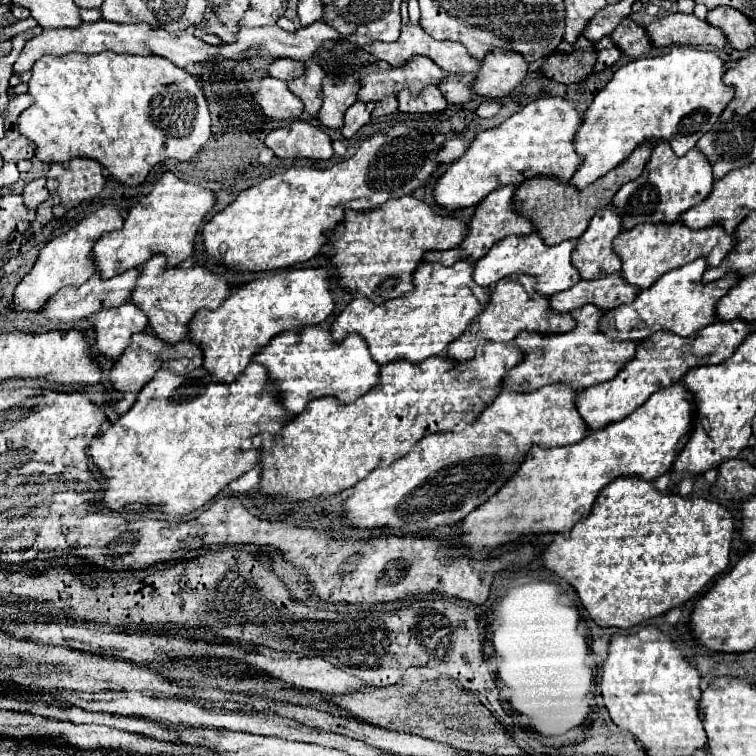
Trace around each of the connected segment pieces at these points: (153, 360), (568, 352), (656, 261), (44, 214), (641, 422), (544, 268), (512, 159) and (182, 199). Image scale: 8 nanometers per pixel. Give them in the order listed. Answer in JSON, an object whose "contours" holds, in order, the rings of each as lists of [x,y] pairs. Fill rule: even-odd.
{"contours":[[[[138,332],[138,334],[132,336],[130,346],[124,350],[124,354],[114,364],[114,368],[110,372],[110,380],[112,380],[116,390],[122,390],[122,392],[140,392],[168,360],[196,358],[196,356],[202,358],[202,348],[196,342],[192,342],[192,340],[182,340],[182,342],[176,342],[176,344],[168,344],[168,342],[160,340],[152,332]]],[[[586,304],[582,308],[572,310],[576,320],[576,328],[564,334],[538,334],[538,332],[520,332],[514,338],[518,348],[524,348],[524,360],[508,372],[502,390],[514,392],[530,392],[554,382],[566,382],[576,390],[584,390],[588,386],[612,380],[626,362],[630,362],[636,354],[636,344],[630,340],[610,340],[600,330],[600,316],[604,310],[594,304]]],[[[676,220],[672,224],[668,224],[668,222],[638,224],[630,230],[622,230],[614,240],[614,248],[622,260],[624,280],[628,280],[628,284],[644,290],[644,288],[652,286],[662,274],[666,274],[674,268],[680,268],[680,266],[696,260],[698,256],[706,256],[710,266],[718,266],[722,262],[722,258],[728,252],[732,252],[734,242],[736,242],[736,232],[728,234],[724,230],[724,226],[720,226],[720,224],[712,224],[712,226],[706,226],[700,230],[690,230],[680,220]]],[[[46,200],[42,202],[38,208],[36,208],[36,224],[48,224],[52,220],[52,206],[54,206],[54,200]]],[[[674,382],[664,390],[654,392],[640,408],[636,408],[630,416],[612,422],[600,430],[590,430],[582,442],[566,444],[558,448],[532,448],[522,464],[522,468],[512,476],[512,480],[500,488],[492,498],[488,498],[480,508],[468,514],[462,520],[462,544],[482,550],[496,548],[506,542],[514,542],[520,534],[544,534],[544,532],[568,532],[576,522],[586,518],[592,510],[592,504],[600,490],[618,476],[638,474],[644,480],[654,480],[666,474],[676,456],[682,452],[682,442],[692,430],[694,418],[694,396],[686,390],[682,382]]],[[[532,232],[528,236],[506,236],[498,244],[490,248],[490,252],[476,262],[474,268],[474,280],[480,286],[494,286],[498,280],[510,276],[510,274],[534,274],[538,278],[538,290],[544,296],[552,296],[556,292],[562,292],[566,288],[572,288],[576,282],[580,282],[580,272],[572,264],[572,252],[576,248],[576,240],[564,240],[562,244],[548,246],[538,232]]],[[[544,96],[526,104],[520,112],[506,118],[500,126],[478,132],[462,158],[436,182],[434,198],[448,210],[468,208],[504,184],[522,184],[524,180],[544,174],[568,182],[582,164],[574,148],[574,138],[582,126],[582,112],[562,96]]],[[[166,172],[156,182],[152,192],[144,196],[134,208],[130,208],[122,230],[108,232],[94,244],[92,256],[96,270],[104,278],[116,276],[116,272],[124,272],[124,268],[132,268],[132,264],[144,264],[158,252],[168,258],[168,266],[178,266],[192,256],[200,226],[206,214],[212,210],[214,202],[216,194],[212,190],[198,182],[186,182],[172,172]]]]}

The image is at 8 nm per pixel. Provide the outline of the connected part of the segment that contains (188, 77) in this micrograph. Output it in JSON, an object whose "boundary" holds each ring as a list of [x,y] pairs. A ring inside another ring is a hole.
{"boundary":[[[104,50],[98,54],[42,56],[32,68],[28,94],[34,104],[20,114],[18,128],[36,144],[36,156],[42,162],[66,164],[74,156],[96,158],[126,186],[142,184],[148,172],[166,158],[190,160],[210,138],[210,112],[196,76],[154,54],[134,56]],[[168,84],[184,88],[196,100],[196,120],[188,132],[160,132],[152,124],[148,104]]]}

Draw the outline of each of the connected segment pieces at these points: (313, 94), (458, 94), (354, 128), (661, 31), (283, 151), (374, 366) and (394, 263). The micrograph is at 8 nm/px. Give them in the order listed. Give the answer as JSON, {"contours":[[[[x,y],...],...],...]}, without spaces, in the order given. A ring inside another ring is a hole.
{"contours":[[[[308,62],[304,64],[304,74],[288,82],[288,88],[304,102],[304,108],[310,116],[316,116],[320,110],[318,92],[320,92],[322,78],[324,78],[324,70],[318,64]]],[[[448,74],[438,84],[438,88],[448,102],[462,104],[472,100],[472,88],[470,88],[472,80],[474,80],[474,74]]],[[[364,102],[352,104],[344,114],[344,126],[342,126],[344,138],[352,138],[360,130],[360,126],[364,126],[368,120],[370,120],[368,106]]],[[[668,14],[644,26],[652,46],[726,46],[724,34],[694,14]]],[[[292,120],[282,128],[270,130],[266,146],[272,148],[278,158],[328,160],[334,154],[330,136],[322,128],[304,120]]],[[[320,324],[278,334],[254,360],[266,366],[270,378],[280,384],[282,402],[292,416],[300,414],[310,400],[320,396],[336,396],[340,402],[354,402],[380,380],[380,364],[372,360],[368,344],[360,334],[348,334],[342,342],[336,342],[332,332]]],[[[406,194],[374,210],[346,210],[344,220],[328,234],[328,240],[336,248],[332,264],[338,268],[342,288],[384,302],[414,290],[414,270],[424,252],[456,248],[466,234],[468,222],[436,214],[432,206]]]]}

